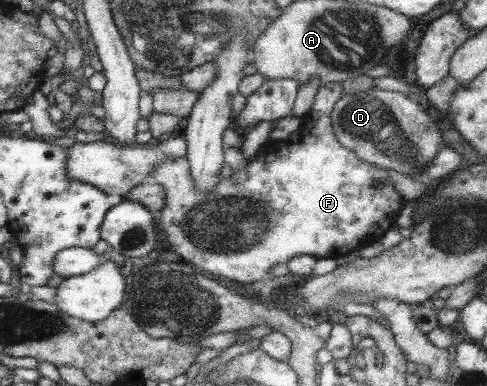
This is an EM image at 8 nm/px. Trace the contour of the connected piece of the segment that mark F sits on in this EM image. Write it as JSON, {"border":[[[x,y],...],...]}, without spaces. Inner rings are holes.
{"border":[[[326,83],[319,85],[312,106],[310,106],[310,110],[306,112],[304,117],[300,118],[302,122],[300,124],[300,130],[298,131],[299,140],[296,144],[282,144],[284,150],[278,150],[278,158],[276,158],[276,150],[266,148],[266,144],[264,144],[258,151],[256,151],[256,153],[254,153],[254,155],[245,157],[246,165],[244,168],[234,171],[228,178],[220,179],[220,184],[214,185],[214,189],[208,191],[208,193],[202,193],[202,191],[196,189],[194,179],[191,175],[191,169],[188,166],[188,161],[186,161],[185,157],[176,157],[176,159],[166,157],[166,159],[158,161],[158,163],[156,163],[156,168],[152,169],[152,176],[149,176],[145,182],[160,184],[160,186],[164,188],[164,207],[159,210],[160,218],[158,218],[156,227],[158,232],[162,232],[163,239],[168,242],[170,251],[172,250],[172,252],[175,252],[178,256],[181,256],[194,266],[202,268],[202,270],[204,270],[203,273],[217,276],[220,281],[230,279],[234,280],[234,282],[250,284],[252,282],[258,282],[258,280],[262,280],[268,276],[270,270],[276,264],[288,263],[290,258],[298,256],[298,254],[310,254],[310,256],[314,256],[318,259],[337,259],[338,257],[348,255],[356,249],[359,250],[369,243],[377,242],[379,238],[382,238],[383,234],[393,227],[396,217],[403,208],[406,200],[394,190],[386,170],[383,170],[377,165],[364,162],[363,159],[360,159],[359,156],[356,155],[355,151],[348,150],[348,148],[344,147],[339,140],[336,140],[334,130],[332,130],[330,117],[336,101],[344,96],[344,92],[345,91],[340,83]],[[372,180],[378,180],[382,185],[380,185],[380,187],[372,187]]]}

